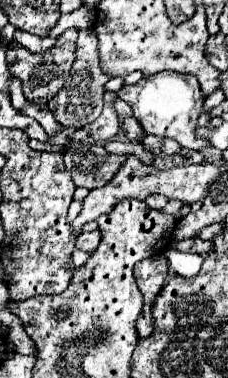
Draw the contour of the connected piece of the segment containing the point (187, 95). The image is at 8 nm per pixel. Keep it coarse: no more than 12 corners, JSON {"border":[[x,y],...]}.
{"border":[[162,71],[118,91],[146,135],[202,151],[196,77]]}

